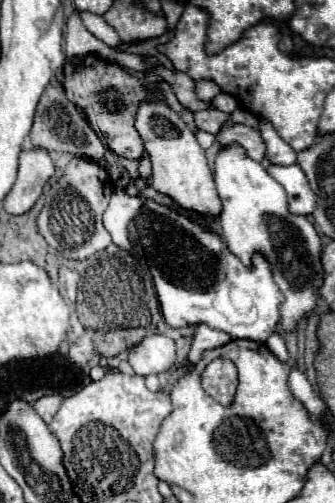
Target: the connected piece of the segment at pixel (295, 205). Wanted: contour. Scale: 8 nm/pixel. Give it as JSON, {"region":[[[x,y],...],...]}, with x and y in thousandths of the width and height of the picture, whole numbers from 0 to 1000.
{"region":[[[890,326],[872,330],[800,330],[806,350],[818,354],[842,354],[842,370],[854,374],[860,386],[860,406],[866,406],[866,421],[872,425],[901,425],[919,429],[937,421],[943,414],[943,394],[937,382],[919,370],[919,358],[901,342],[901,334]]]}

